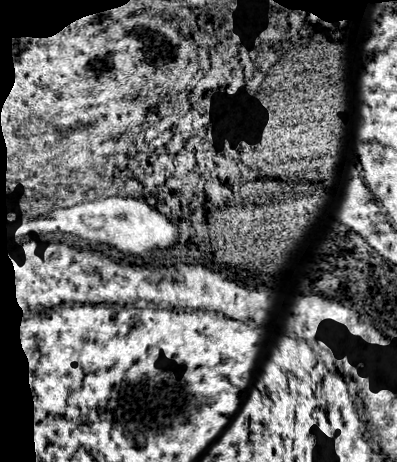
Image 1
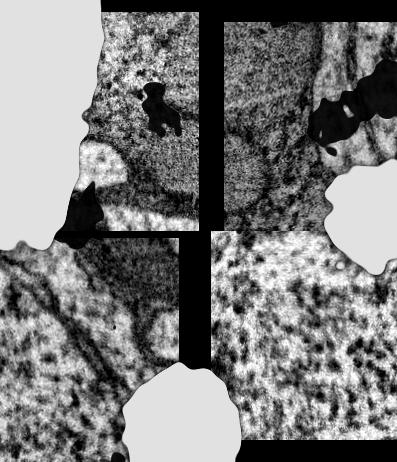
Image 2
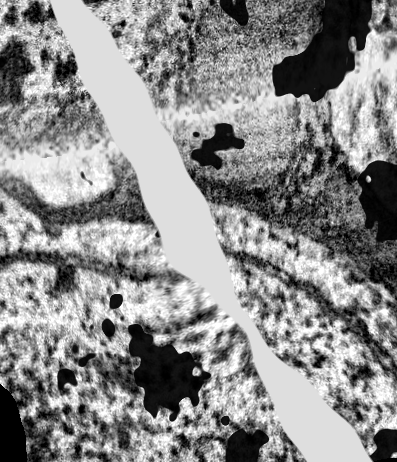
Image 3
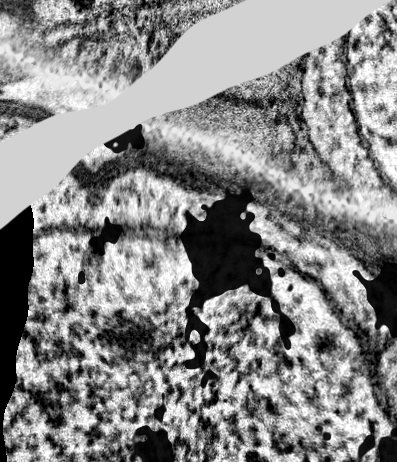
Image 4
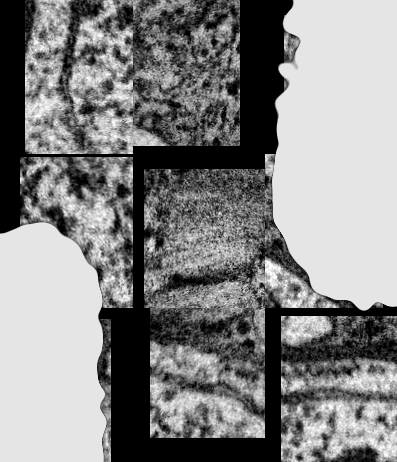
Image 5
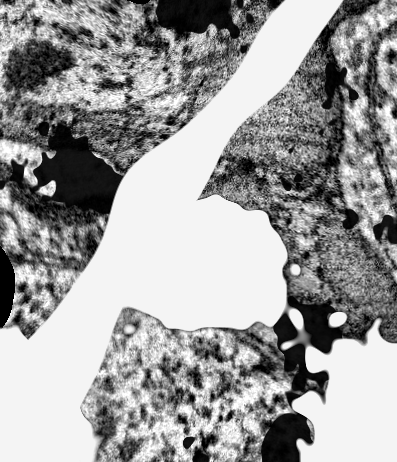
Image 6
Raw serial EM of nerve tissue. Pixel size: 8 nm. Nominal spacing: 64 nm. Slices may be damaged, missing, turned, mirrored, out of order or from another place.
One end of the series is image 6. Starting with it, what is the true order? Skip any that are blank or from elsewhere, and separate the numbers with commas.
6, 2, 3, 4, 1, 5

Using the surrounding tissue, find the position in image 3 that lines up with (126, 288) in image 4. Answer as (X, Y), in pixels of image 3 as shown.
(93, 306)

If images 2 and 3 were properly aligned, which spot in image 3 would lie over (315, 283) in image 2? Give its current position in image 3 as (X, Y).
(112, 345)

